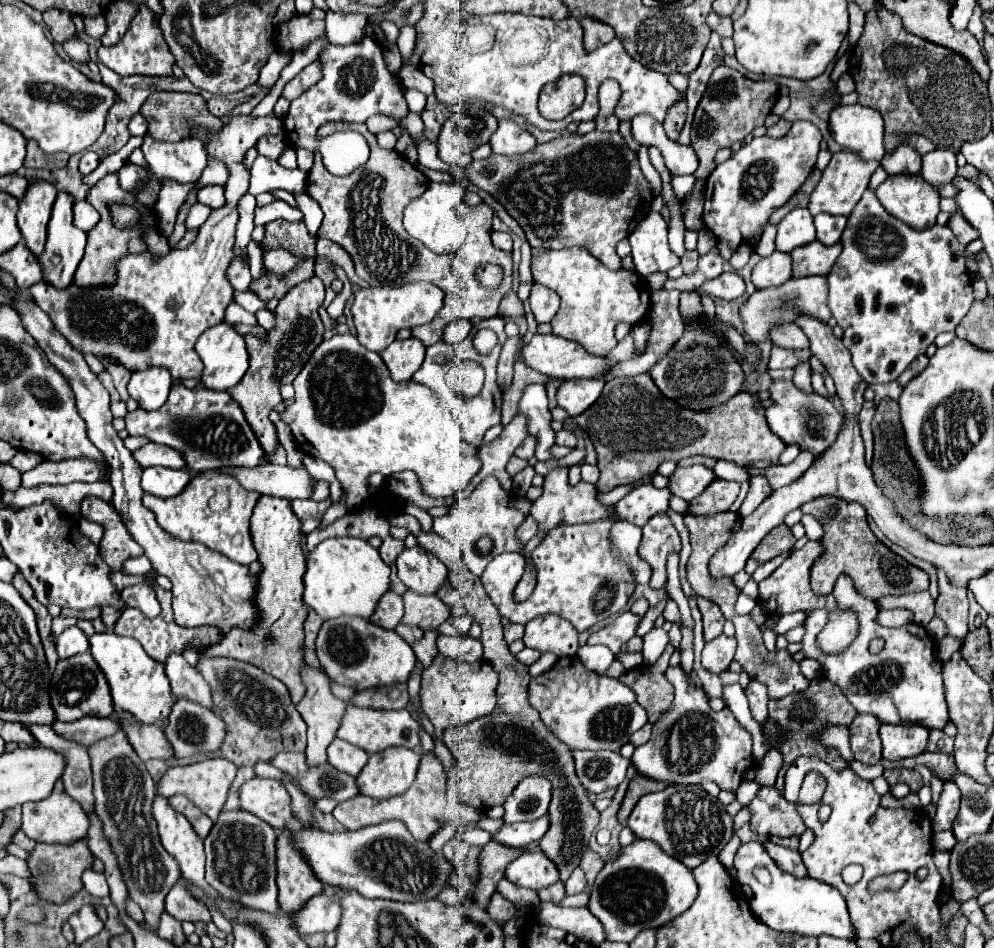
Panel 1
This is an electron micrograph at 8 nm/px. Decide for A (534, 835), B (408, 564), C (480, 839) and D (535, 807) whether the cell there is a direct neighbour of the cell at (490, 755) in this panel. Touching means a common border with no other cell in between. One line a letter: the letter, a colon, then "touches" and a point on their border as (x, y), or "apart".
A: touches (548, 828)
B: touches (427, 550)
C: apart
D: touches (534, 774)

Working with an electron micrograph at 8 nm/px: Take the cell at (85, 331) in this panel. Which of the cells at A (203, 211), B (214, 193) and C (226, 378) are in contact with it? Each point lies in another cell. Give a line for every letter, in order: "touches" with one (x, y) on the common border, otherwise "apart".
A: touches (205, 221)
B: touches (224, 199)
C: touches (196, 350)

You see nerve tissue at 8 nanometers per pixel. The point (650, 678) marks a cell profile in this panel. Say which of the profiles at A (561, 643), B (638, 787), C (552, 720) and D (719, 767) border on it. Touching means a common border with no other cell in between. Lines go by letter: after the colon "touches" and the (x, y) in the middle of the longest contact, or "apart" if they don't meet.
A: apart
B: apart
C: touches (636, 697)
D: touches (673, 693)

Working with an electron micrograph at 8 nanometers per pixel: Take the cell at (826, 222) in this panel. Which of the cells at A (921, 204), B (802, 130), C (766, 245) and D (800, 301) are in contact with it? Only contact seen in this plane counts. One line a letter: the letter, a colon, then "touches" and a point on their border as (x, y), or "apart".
A: apart
B: apart
C: apart
D: apart

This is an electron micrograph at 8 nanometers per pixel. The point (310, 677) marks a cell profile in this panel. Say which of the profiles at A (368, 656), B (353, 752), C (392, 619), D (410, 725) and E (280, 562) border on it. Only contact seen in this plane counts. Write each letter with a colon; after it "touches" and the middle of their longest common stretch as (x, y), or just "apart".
A: touches (325, 674)
B: touches (327, 747)
C: apart
D: touches (340, 720)
E: touches (301, 683)

